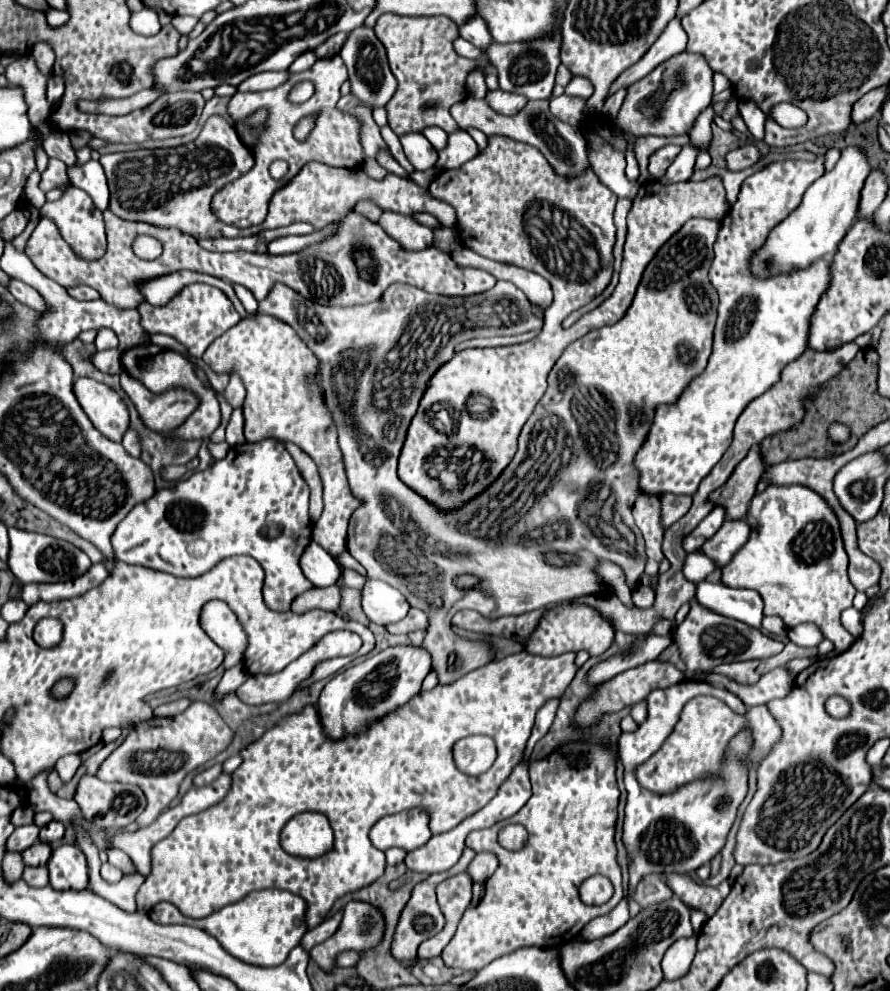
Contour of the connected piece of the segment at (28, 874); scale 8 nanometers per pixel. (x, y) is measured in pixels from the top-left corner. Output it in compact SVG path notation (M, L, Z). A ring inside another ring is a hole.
M36 866L36 868L24 868L24 876L22 880L28 884L28 886L36 886L36 888L42 888L48 884L48 876L46 876L46 866Z

